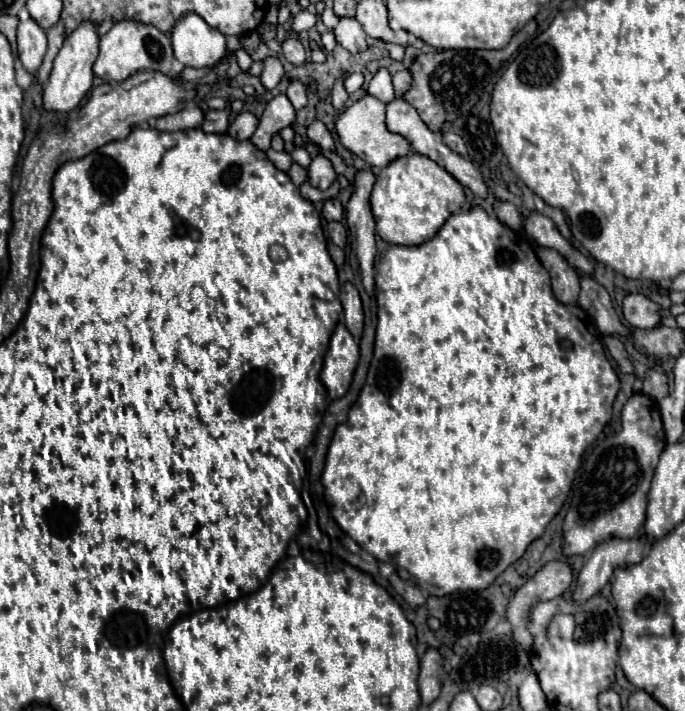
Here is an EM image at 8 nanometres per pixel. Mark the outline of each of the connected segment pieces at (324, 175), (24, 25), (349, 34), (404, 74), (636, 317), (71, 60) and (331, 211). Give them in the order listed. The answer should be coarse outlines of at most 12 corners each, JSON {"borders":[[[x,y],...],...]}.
{"borders":[[[318,154],[308,168],[308,178],[318,190],[336,180],[330,160]],[[22,10],[18,60],[36,74],[46,54],[46,32]],[[340,18],[334,28],[348,52],[364,52],[368,36],[356,18]],[[410,70],[392,76],[395,97],[402,98],[412,84]],[[628,294],[622,312],[634,328],[660,324],[660,306]],[[84,20],[66,36],[44,108],[74,110],[92,88],[98,24]],[[340,200],[324,202],[321,214],[327,221],[341,222]]]}

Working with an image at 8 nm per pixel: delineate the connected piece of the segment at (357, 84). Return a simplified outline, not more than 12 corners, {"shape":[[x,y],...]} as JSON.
{"shape":[[352,73],[344,82],[351,94],[362,87],[364,76]]}

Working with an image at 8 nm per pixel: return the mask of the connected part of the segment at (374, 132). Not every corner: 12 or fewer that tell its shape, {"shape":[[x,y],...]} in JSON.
{"shape":[[366,94],[334,122],[340,142],[384,168],[410,144],[388,132],[386,104]]}

